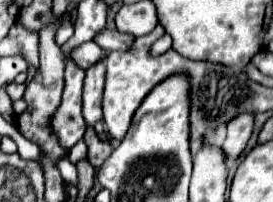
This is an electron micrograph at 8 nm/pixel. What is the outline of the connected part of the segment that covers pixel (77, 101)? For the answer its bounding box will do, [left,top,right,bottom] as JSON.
[51,62,85,150]

